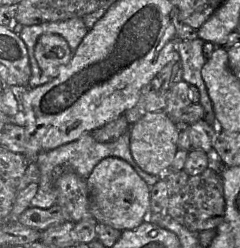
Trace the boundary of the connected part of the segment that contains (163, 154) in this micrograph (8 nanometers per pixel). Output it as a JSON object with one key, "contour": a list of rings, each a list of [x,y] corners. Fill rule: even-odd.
{"contour":[[[165,112],[147,113],[131,125],[131,155],[148,174],[168,172],[177,150],[175,122]]]}

